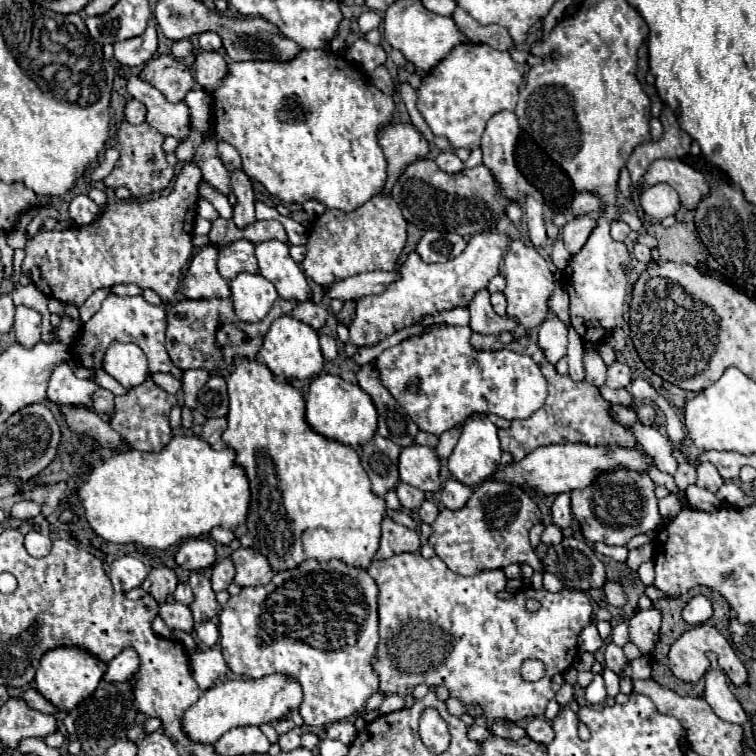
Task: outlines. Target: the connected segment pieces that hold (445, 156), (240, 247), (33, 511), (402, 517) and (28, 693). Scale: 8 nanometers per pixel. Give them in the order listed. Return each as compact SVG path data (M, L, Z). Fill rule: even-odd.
M442 151L436 157L436 165L446 173L460 173L464 169L464 163L452 151Z
M236 241L220 249L218 259L218 273L232 281L236 273L258 273L256 257L254 257L254 245L250 241Z
M20 501L12 507L12 517L16 519L34 519L36 515L40 515L40 505L34 501Z
M387 509L386 512L387 512L387 517L391 518L397 523L400 523L411 529L415 529L417 527L416 521L404 511L397 512Z
M26 689L20 697L24 699L24 703L26 703L30 709L36 709L36 711L40 711L40 713L50 713L50 715L54 715L54 713L58 711L58 709L56 709L50 701L46 701L36 689Z

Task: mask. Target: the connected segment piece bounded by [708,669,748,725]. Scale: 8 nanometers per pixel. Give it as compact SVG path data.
M710 669L708 671L708 705L724 721L744 725L746 719L748 719L742 705L738 703L738 699L728 689L726 677L720 669Z

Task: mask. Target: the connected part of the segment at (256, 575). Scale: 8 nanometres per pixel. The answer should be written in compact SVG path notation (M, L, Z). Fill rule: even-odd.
M240 547L230 555L234 567L236 567L236 577L234 583L238 587L258 587L258 585L266 585L274 571L270 567L270 563L266 561L264 555L260 555L254 549L246 549Z

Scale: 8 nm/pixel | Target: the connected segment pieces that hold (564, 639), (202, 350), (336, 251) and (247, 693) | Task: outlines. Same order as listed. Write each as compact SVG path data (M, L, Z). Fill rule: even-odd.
M400 553L390 559L374 561L368 567L368 573L380 589L380 645L376 647L376 665L372 665L380 677L378 691L382 695L406 697L416 685L444 685L450 691L450 697L456 697L464 705L480 705L482 715L494 721L516 723L522 717L542 717L548 701L554 699L550 677L554 673L564 673L572 665L578 655L578 633L592 623L594 609L588 595L582 591L562 589L550 593L546 589L524 589L510 599L498 599L496 593L504 591L508 581L502 569L464 577L450 571L438 555L424 559L420 553ZM528 597L540 601L536 613L526 611L524 603ZM526 659L538 659L544 663L546 675L540 681L530 683L522 679L520 667Z
M182 299L170 307L166 317L166 349L176 367L186 369L206 369L210 373L220 371L224 377L232 373L232 361L244 357L248 361L256 359L262 339L268 333L272 319L290 313L296 301L278 299L272 311L260 323L244 323L234 315L230 299Z
M376 195L350 213L328 209L310 227L306 243L308 253L302 261L302 269L306 277L322 287L366 271L394 271L406 243L406 225L408 223L404 221L400 207L392 197Z
M272 673L262 679L232 679L218 681L214 687L204 691L196 705L192 705L184 715L184 731L192 741L198 743L216 743L226 731L232 727L244 725L262 725L278 721L290 711L298 709L302 703L302 689L298 681L292 677L284 677L284 673Z

